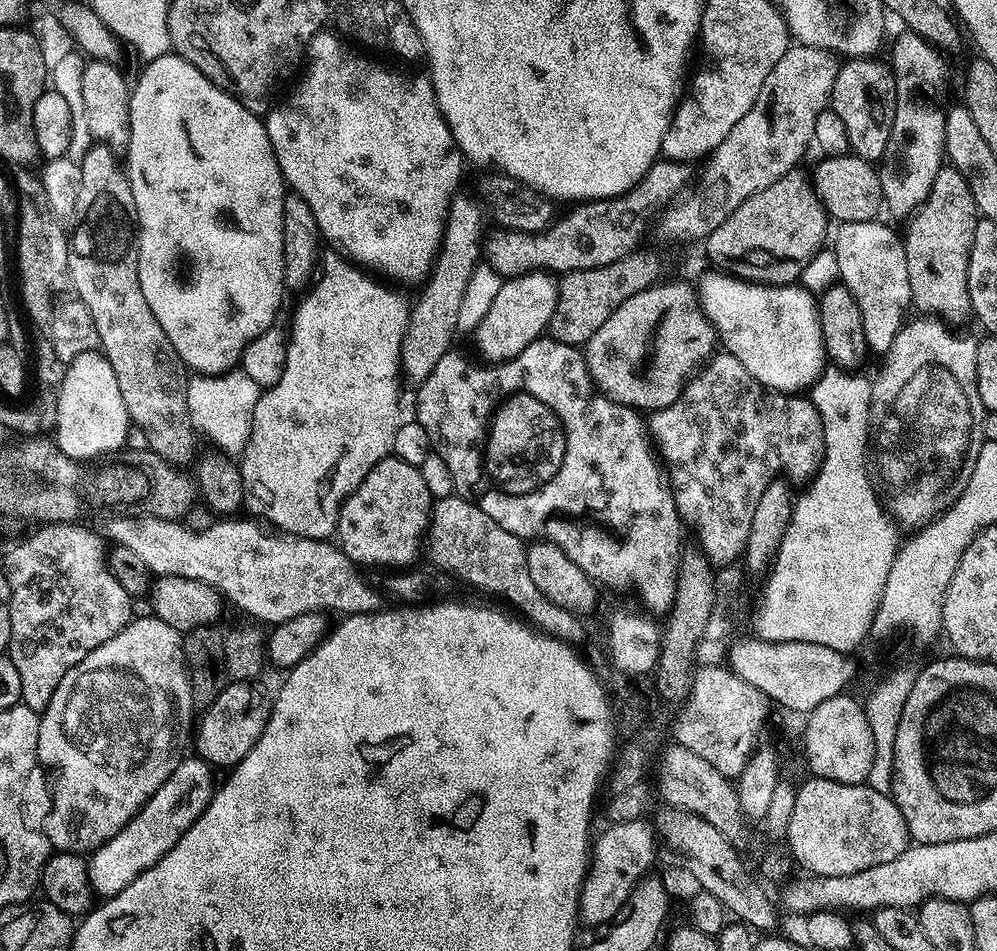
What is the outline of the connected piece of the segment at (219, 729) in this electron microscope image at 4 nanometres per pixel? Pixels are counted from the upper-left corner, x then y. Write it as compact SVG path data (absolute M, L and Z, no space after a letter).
M228 682L220 689L218 698L203 709L204 717L200 720L200 729L196 732L195 755L209 766L217 769L231 769L258 742L262 730L268 721L269 701L258 689L248 682Z

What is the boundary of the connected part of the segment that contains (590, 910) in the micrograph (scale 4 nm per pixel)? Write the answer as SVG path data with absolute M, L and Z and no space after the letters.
M647 819L609 823L604 833L595 837L590 849L588 874L580 890L580 916L588 924L604 924L615 921L620 908L630 898L637 884L649 875L656 860L656 829Z

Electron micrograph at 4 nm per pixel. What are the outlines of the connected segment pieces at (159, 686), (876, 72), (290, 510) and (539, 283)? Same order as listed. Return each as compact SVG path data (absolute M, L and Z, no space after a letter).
M145 614L114 634L110 642L90 650L58 682L40 717L36 756L41 765L49 764L57 772L50 792L51 808L42 823L49 845L62 852L91 854L121 832L176 769L176 732L183 730L192 711L192 683L184 660L184 642L174 626Z
M852 58L841 63L830 101L830 106L846 126L849 149L869 162L884 159L896 109L896 79L892 77L891 67L878 61L876 58Z
M336 250L328 251L332 252L326 253L327 251L325 251L318 264L318 276L321 276L321 280L317 279L296 304L296 313L292 316L292 329L287 329L286 332L284 369L278 382L274 382L269 388L261 391L258 402L254 406L252 432L248 435L246 446L239 457L241 460L238 461L238 469L247 496L247 511L252 511L253 513L249 513L253 517L267 522L273 529L315 540L328 540L335 533L344 499L364 481L366 474L370 474L370 470L374 470L374 466L378 466L378 462L382 462L387 456L392 455L394 434L398 434L398 426L402 423L402 416L400 416L400 380L402 381L400 351L408 329L410 315L410 300L407 300L402 293L395 292L394 289L387 288L384 284L379 284L372 277L375 275L369 274L347 255Z
M541 270L527 272L503 281L489 313L474 331L474 338L487 359L492 362L509 360L517 356L530 342L539 340L549 331L554 306L560 297L560 285L555 275Z

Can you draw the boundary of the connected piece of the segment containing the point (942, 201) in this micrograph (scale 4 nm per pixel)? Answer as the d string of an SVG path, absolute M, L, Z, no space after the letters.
M951 166L940 168L930 194L911 213L907 221L908 233L905 231L902 236L912 302L917 309L920 307L921 313L949 321L969 315L972 303L968 289L968 263L977 219L968 177Z

